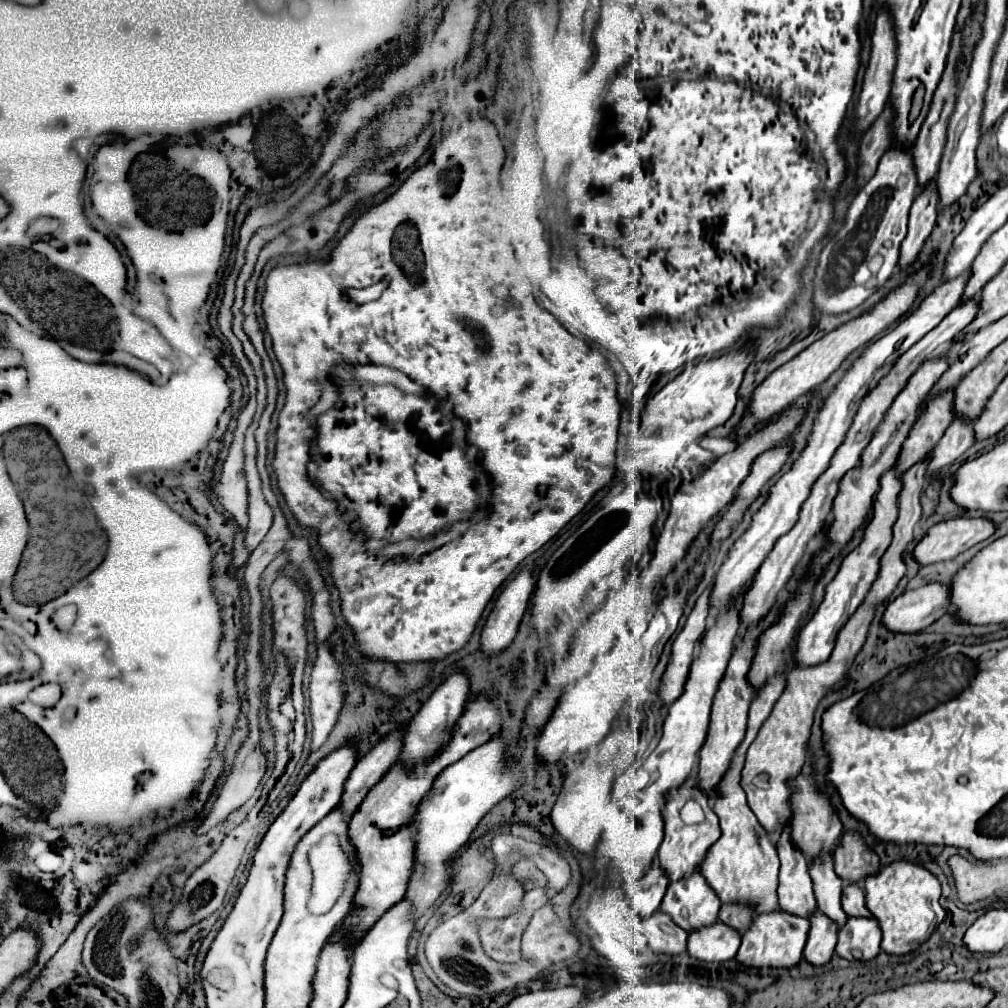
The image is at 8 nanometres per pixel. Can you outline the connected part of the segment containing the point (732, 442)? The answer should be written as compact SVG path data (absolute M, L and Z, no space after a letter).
M706 436L706 438L702 438L702 442L700 442L702 448L714 452L716 456L724 456L724 454L728 454L728 452L734 452L740 444L742 444L742 440L736 440L736 438L732 438L732 436L728 436L728 438L724 438L724 436L718 436L718 438Z

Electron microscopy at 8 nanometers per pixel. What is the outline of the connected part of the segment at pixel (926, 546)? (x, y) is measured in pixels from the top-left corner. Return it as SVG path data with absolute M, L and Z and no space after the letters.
M954 518L940 522L914 548L914 558L926 566L942 560L952 560L974 544L990 538L996 524L988 518Z

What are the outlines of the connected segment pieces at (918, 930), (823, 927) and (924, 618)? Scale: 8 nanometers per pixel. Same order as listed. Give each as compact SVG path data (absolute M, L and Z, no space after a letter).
M896 860L886 866L880 866L880 872L876 872L876 876L864 880L864 892L868 910L882 928L882 950L888 954L900 956L916 950L922 942L926 942L932 936L936 926L946 916L944 908L938 902L938 878L914 862Z
M820 910L816 912L816 916L812 916L808 942L804 948L804 958L810 964L822 966L832 958L836 946L836 930L838 930L836 924L832 924L832 920L828 920L826 916L822 916Z
M936 582L920 586L916 590L906 590L886 606L882 624L892 632L924 630L948 612L950 592L952 590L948 582Z

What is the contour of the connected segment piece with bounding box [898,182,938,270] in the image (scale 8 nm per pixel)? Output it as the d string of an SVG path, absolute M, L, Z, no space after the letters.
M930 182L914 200L910 208L910 220L908 220L908 234L900 246L900 260L898 268L908 268L910 264L916 262L926 238L930 236L934 222L936 222L936 212L938 208L938 194L936 194L936 184Z

